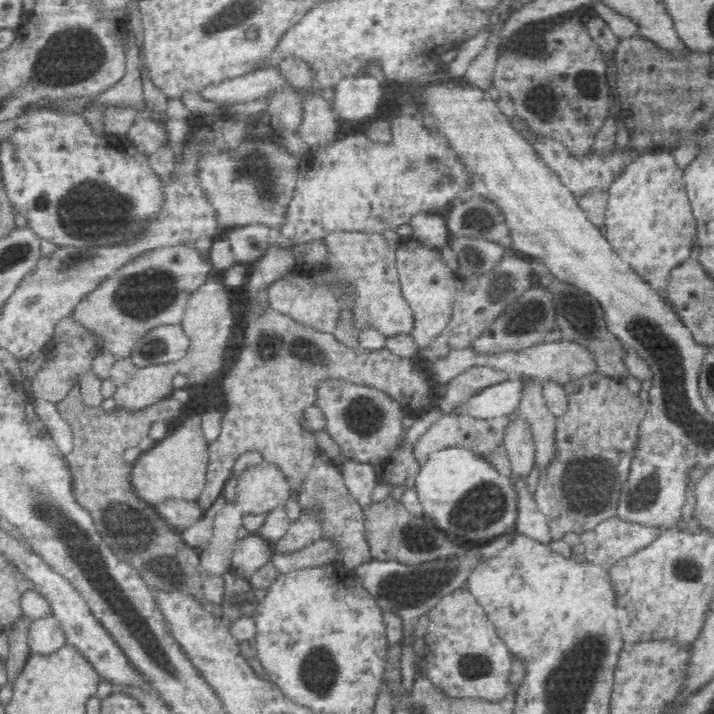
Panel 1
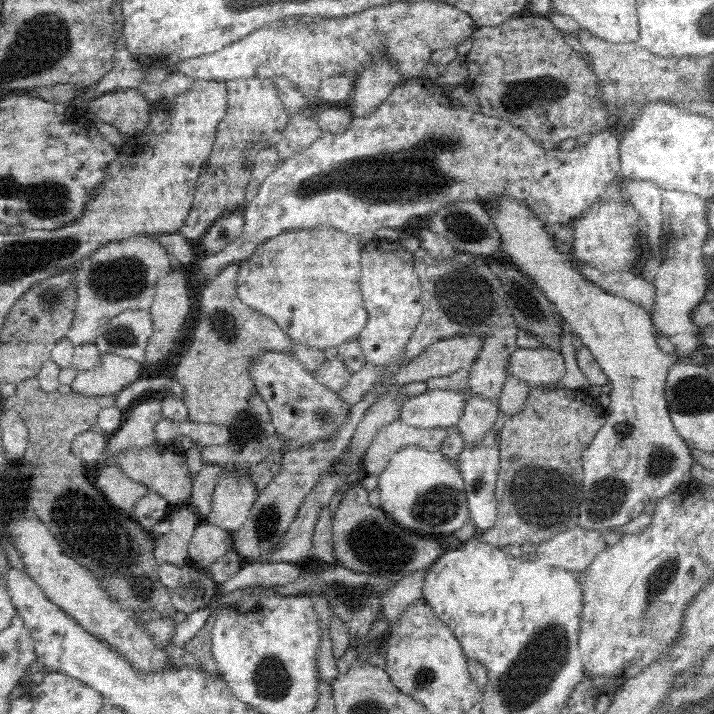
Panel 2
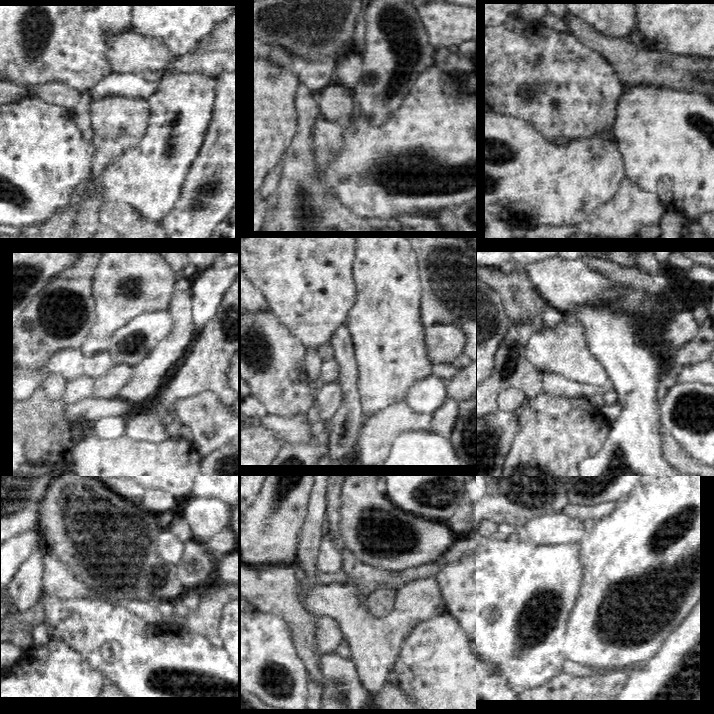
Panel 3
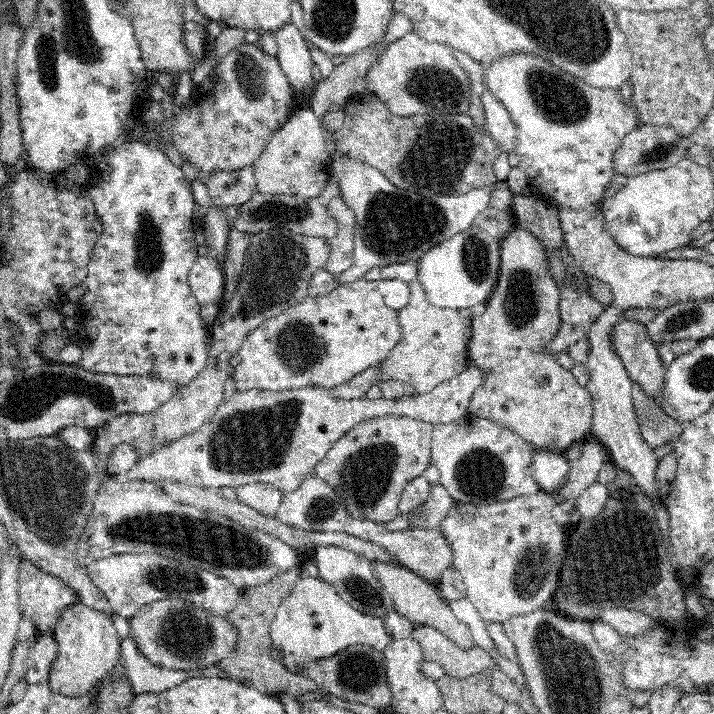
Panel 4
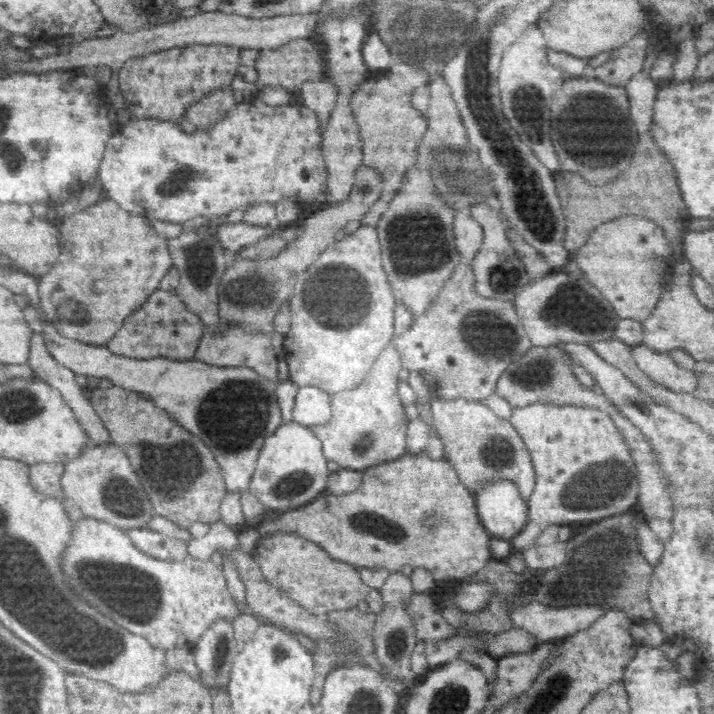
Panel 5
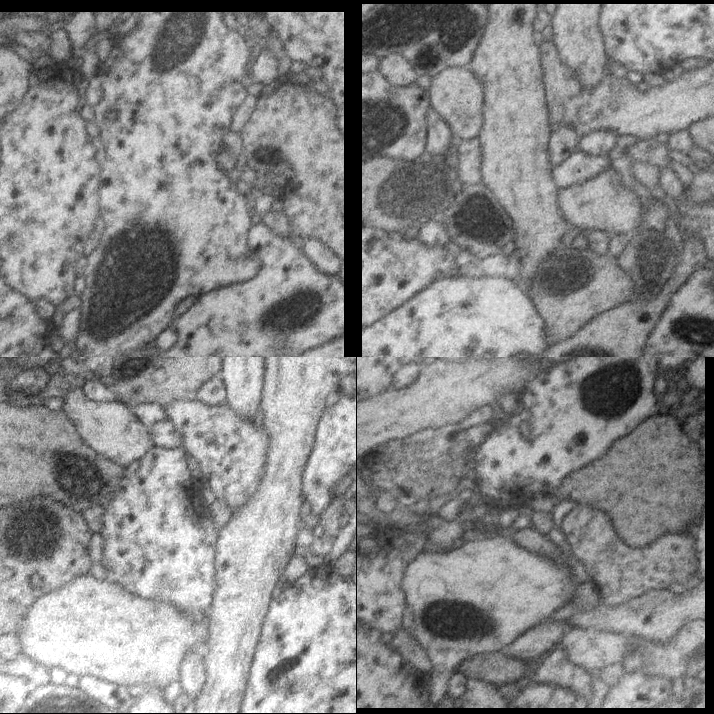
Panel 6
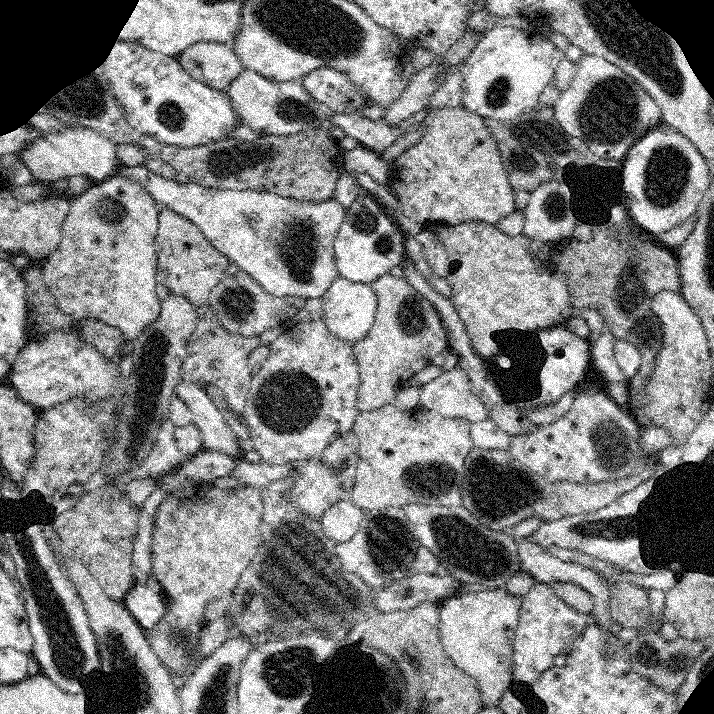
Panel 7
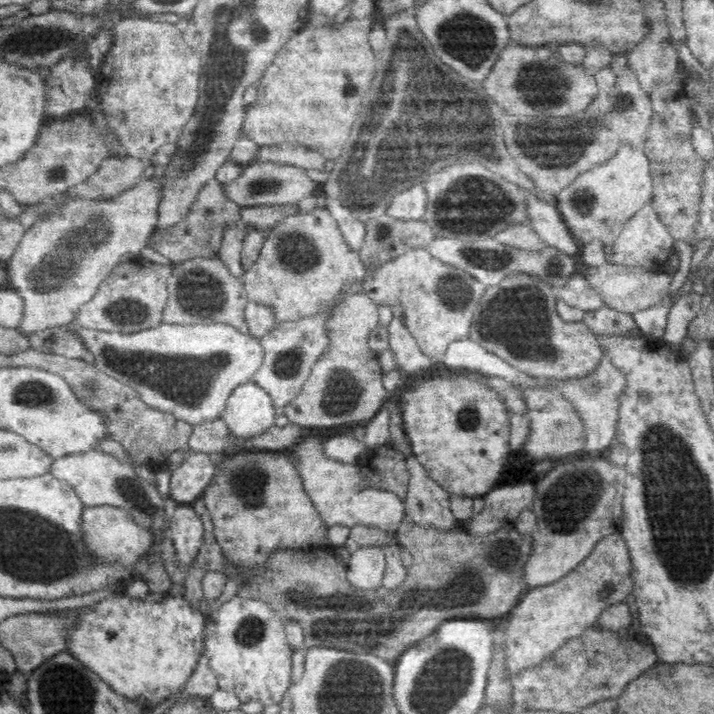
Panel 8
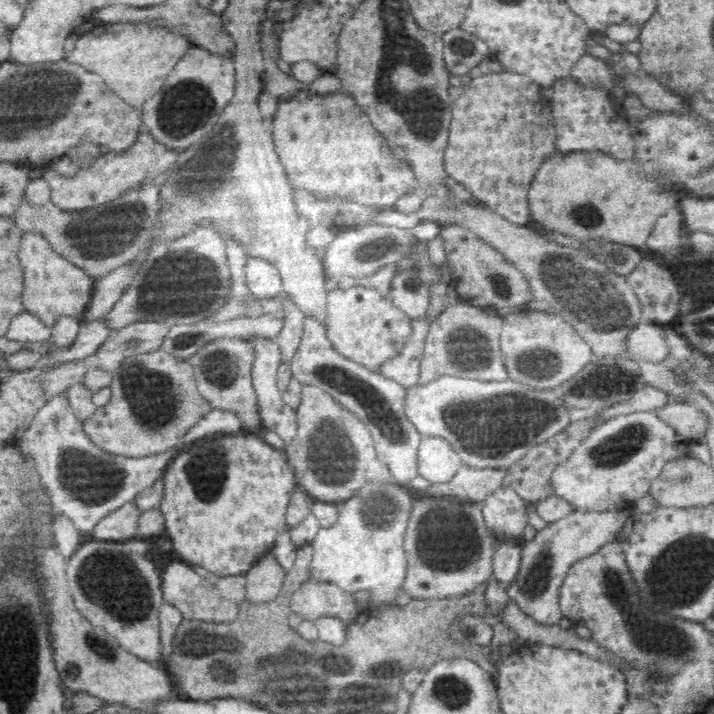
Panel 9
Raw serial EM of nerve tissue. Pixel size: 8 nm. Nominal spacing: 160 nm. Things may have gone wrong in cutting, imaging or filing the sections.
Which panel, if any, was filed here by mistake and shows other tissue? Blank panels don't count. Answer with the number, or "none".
6

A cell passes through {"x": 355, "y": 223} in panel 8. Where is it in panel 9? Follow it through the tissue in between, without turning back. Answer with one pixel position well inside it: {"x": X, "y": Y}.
{"x": 381, "y": 403}

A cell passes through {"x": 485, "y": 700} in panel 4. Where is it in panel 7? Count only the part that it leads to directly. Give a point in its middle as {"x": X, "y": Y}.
{"x": 628, "y": 605}

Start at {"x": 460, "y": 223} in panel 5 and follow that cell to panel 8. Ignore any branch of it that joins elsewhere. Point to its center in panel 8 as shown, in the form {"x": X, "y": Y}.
{"x": 410, "y": 205}

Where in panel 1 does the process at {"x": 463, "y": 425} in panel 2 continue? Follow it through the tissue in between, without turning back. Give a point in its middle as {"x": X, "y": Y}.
{"x": 520, "y": 450}

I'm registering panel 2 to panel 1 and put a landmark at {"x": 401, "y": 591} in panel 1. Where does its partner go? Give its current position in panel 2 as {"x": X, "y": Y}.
{"x": 356, "y": 596}

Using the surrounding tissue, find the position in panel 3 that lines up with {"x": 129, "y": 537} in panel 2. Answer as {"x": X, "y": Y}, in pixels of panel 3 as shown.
{"x": 130, "y": 519}

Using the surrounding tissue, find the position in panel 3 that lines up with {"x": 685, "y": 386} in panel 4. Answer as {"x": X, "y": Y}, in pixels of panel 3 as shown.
{"x": 266, "y": 667}

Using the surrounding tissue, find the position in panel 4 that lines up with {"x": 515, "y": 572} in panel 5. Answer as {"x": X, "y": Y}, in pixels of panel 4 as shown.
{"x": 599, "y": 470}

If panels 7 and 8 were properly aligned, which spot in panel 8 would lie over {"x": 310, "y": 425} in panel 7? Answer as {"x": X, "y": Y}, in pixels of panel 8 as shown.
{"x": 326, "y": 255}

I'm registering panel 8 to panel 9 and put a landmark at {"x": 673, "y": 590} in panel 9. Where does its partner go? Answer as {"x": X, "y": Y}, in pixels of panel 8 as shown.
{"x": 24, "y": 551}

